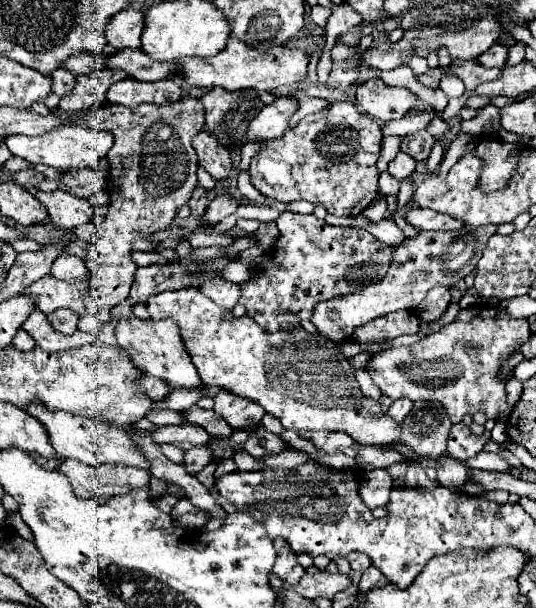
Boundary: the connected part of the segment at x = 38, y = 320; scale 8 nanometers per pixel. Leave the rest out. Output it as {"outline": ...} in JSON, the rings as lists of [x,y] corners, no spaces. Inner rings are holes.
{"outline":[[[38,309],[30,313],[30,317],[22,325],[22,329],[26,329],[32,335],[32,339],[36,341],[36,345],[40,349],[50,351],[50,353],[84,347],[84,345],[96,343],[100,339],[98,335],[88,333],[88,331],[80,331],[80,329],[76,329],[76,333],[72,333],[72,335],[62,335],[56,329],[52,329],[52,325],[46,321],[44,313]]]}

